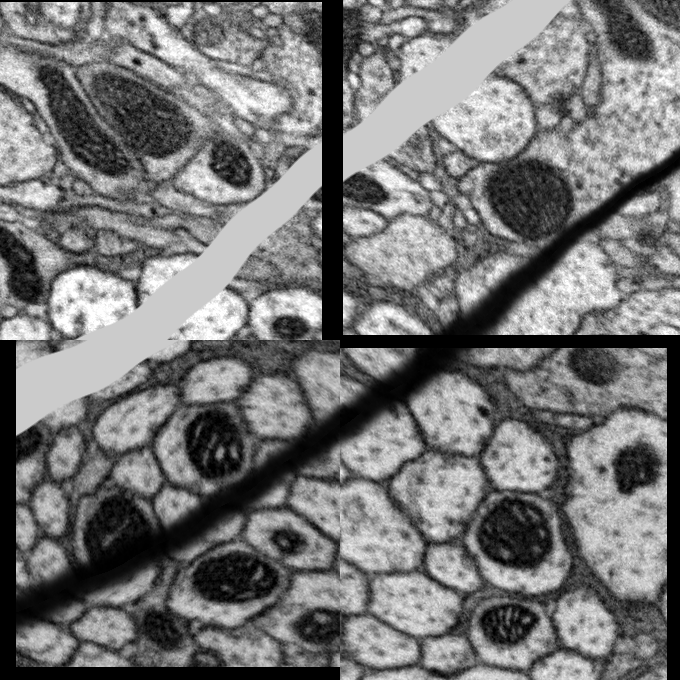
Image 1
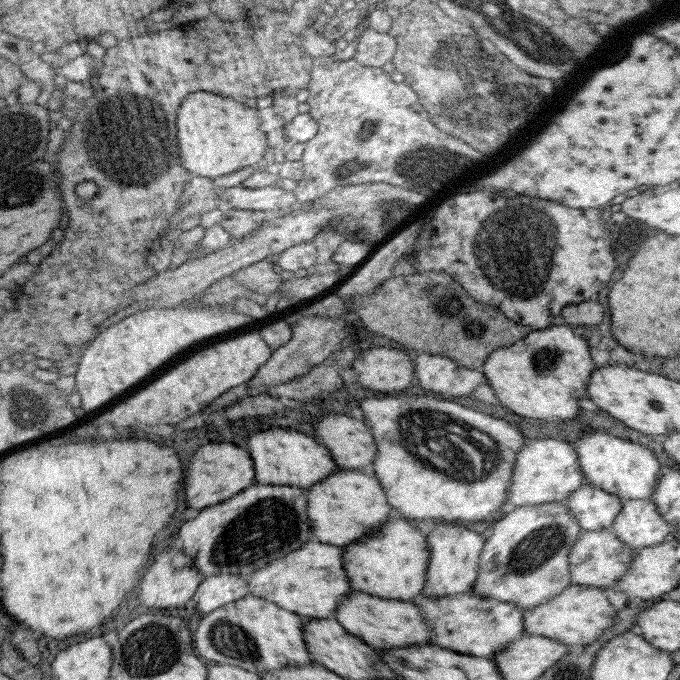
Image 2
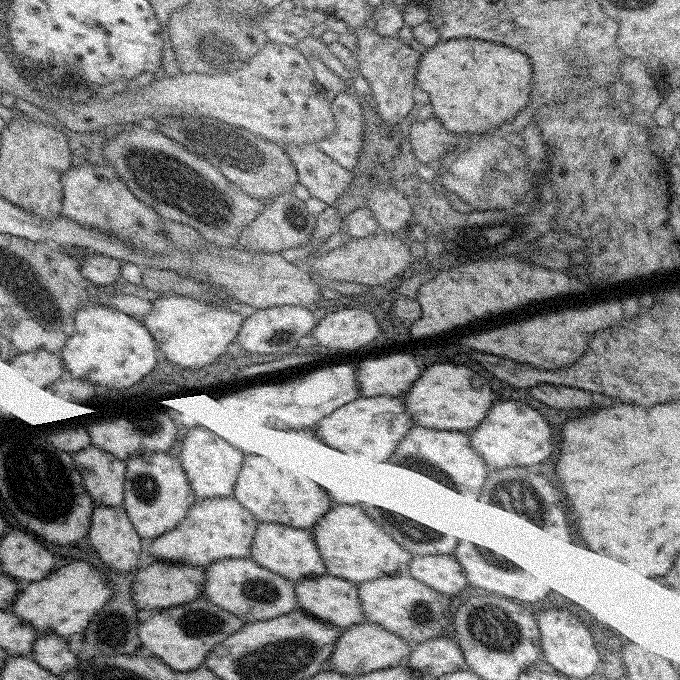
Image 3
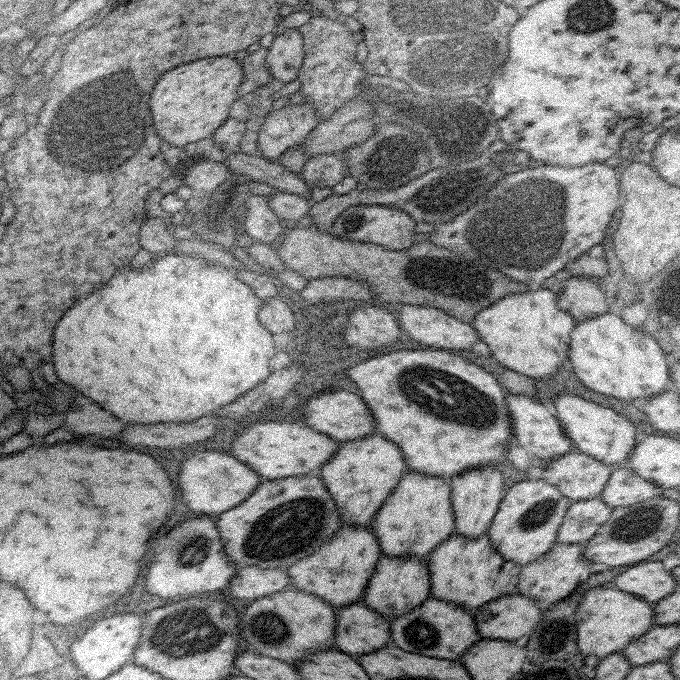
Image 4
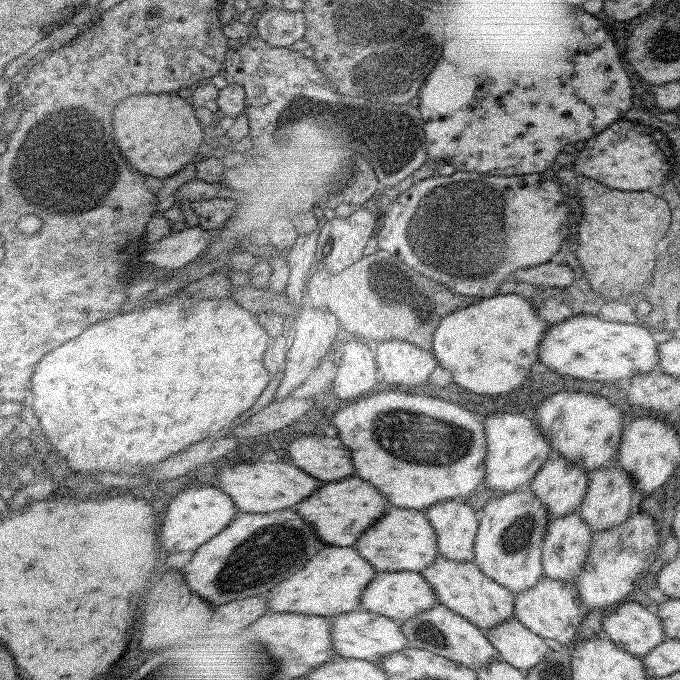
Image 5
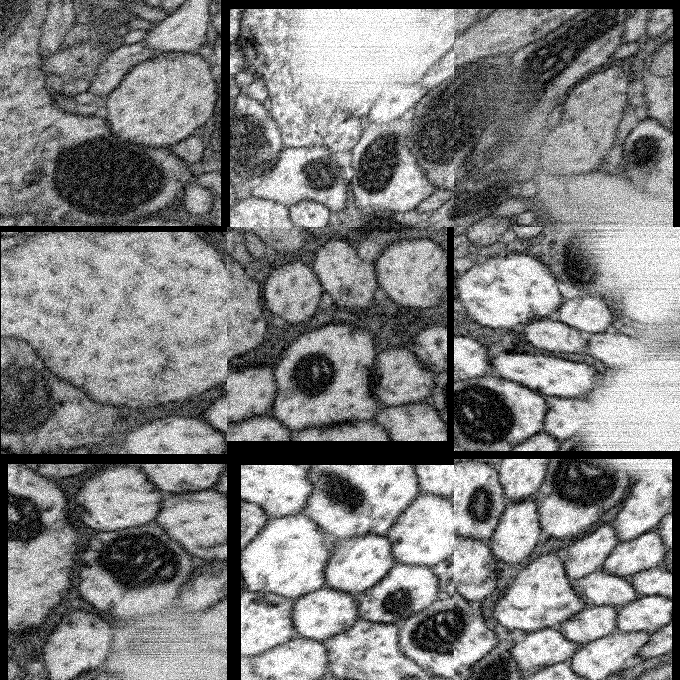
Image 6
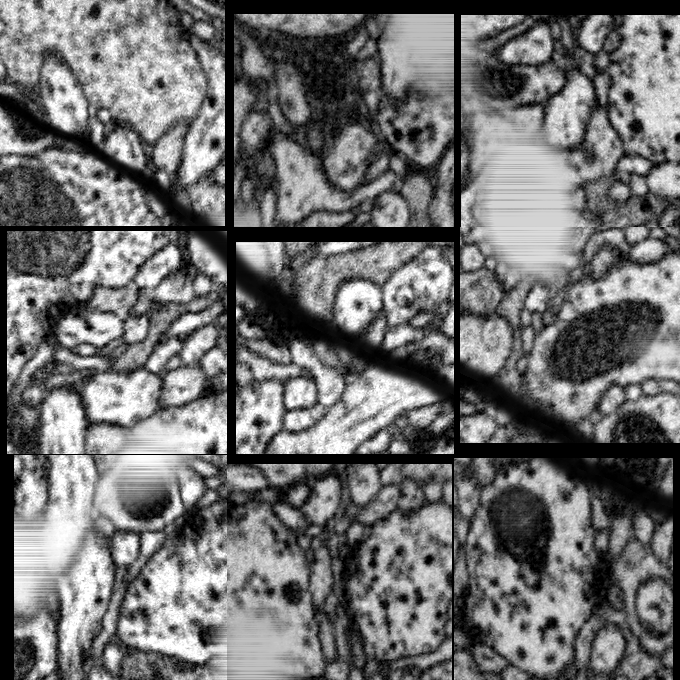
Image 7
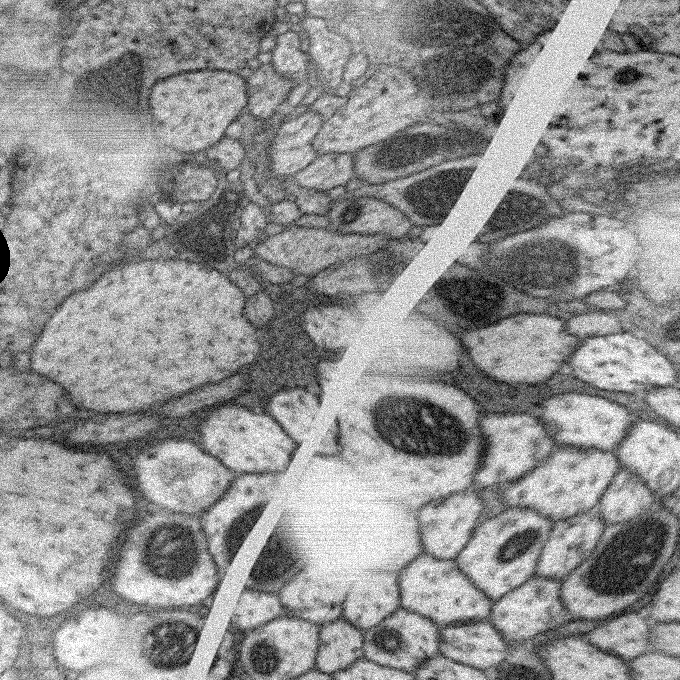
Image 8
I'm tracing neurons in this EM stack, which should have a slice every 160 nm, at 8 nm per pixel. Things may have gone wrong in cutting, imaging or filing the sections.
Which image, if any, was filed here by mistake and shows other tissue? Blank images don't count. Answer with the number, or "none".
7

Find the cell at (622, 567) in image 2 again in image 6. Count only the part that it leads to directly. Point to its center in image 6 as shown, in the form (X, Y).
(521, 474)

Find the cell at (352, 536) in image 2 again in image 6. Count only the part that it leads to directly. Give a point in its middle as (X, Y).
(277, 473)

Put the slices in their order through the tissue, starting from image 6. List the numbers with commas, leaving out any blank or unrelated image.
6, 1, 3, 8, 4, 5, 2

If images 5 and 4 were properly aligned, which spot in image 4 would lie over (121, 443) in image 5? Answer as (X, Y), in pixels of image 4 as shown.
(147, 412)

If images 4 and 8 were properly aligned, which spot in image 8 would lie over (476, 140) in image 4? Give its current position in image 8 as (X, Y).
(464, 149)

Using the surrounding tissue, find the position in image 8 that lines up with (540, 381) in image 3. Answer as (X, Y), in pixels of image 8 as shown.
(121, 413)

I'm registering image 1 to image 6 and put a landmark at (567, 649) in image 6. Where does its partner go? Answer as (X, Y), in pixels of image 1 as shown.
(96, 623)

